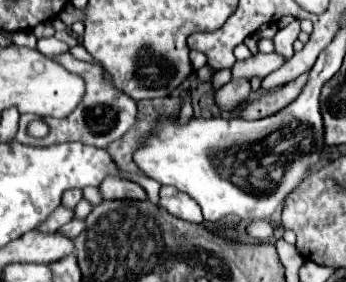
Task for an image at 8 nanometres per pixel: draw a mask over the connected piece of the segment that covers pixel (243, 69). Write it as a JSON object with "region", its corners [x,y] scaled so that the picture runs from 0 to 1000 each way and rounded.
{"region":[[[743,188],[708,216],[685,216],[673,238],[668,238],[668,273],[673,280],[725,280],[725,273],[772,273],[783,252],[806,245],[812,230],[824,223],[824,209],[801,188],[783,188],[783,195],[760,195],[760,188]]]}

